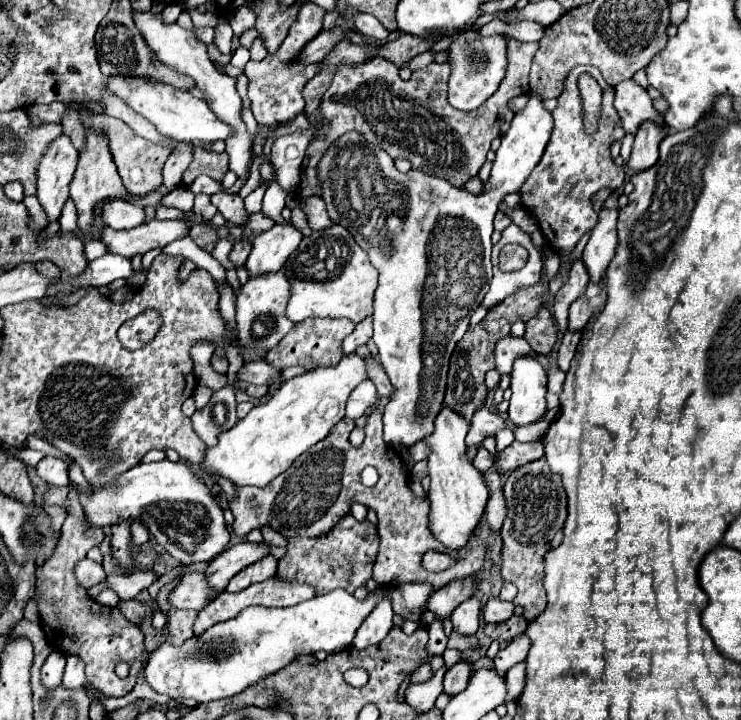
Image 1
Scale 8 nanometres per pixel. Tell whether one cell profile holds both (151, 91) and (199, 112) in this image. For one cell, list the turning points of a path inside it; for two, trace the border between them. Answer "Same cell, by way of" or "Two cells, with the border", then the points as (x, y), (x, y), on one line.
Same cell, by way of (177, 110)

